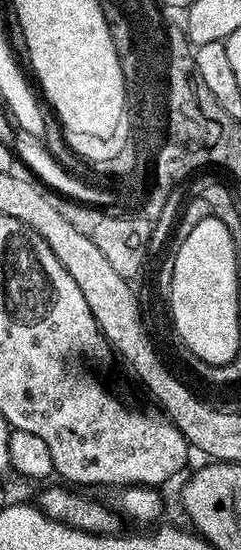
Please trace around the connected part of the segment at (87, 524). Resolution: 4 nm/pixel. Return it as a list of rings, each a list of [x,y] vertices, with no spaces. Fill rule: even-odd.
[[[65,485],[50,486],[36,499],[38,509],[43,510],[49,518],[63,522],[66,526],[75,526],[77,530],[83,530],[89,534],[118,534],[118,514],[123,514],[130,522],[154,522],[162,514],[166,502],[162,499],[163,491],[152,486],[119,486],[111,489],[109,510],[102,502],[89,502],[85,493]],[[66,489],[66,490],[65,490]],[[78,493],[78,494],[77,494]],[[118,513],[118,514],[117,514]]]

